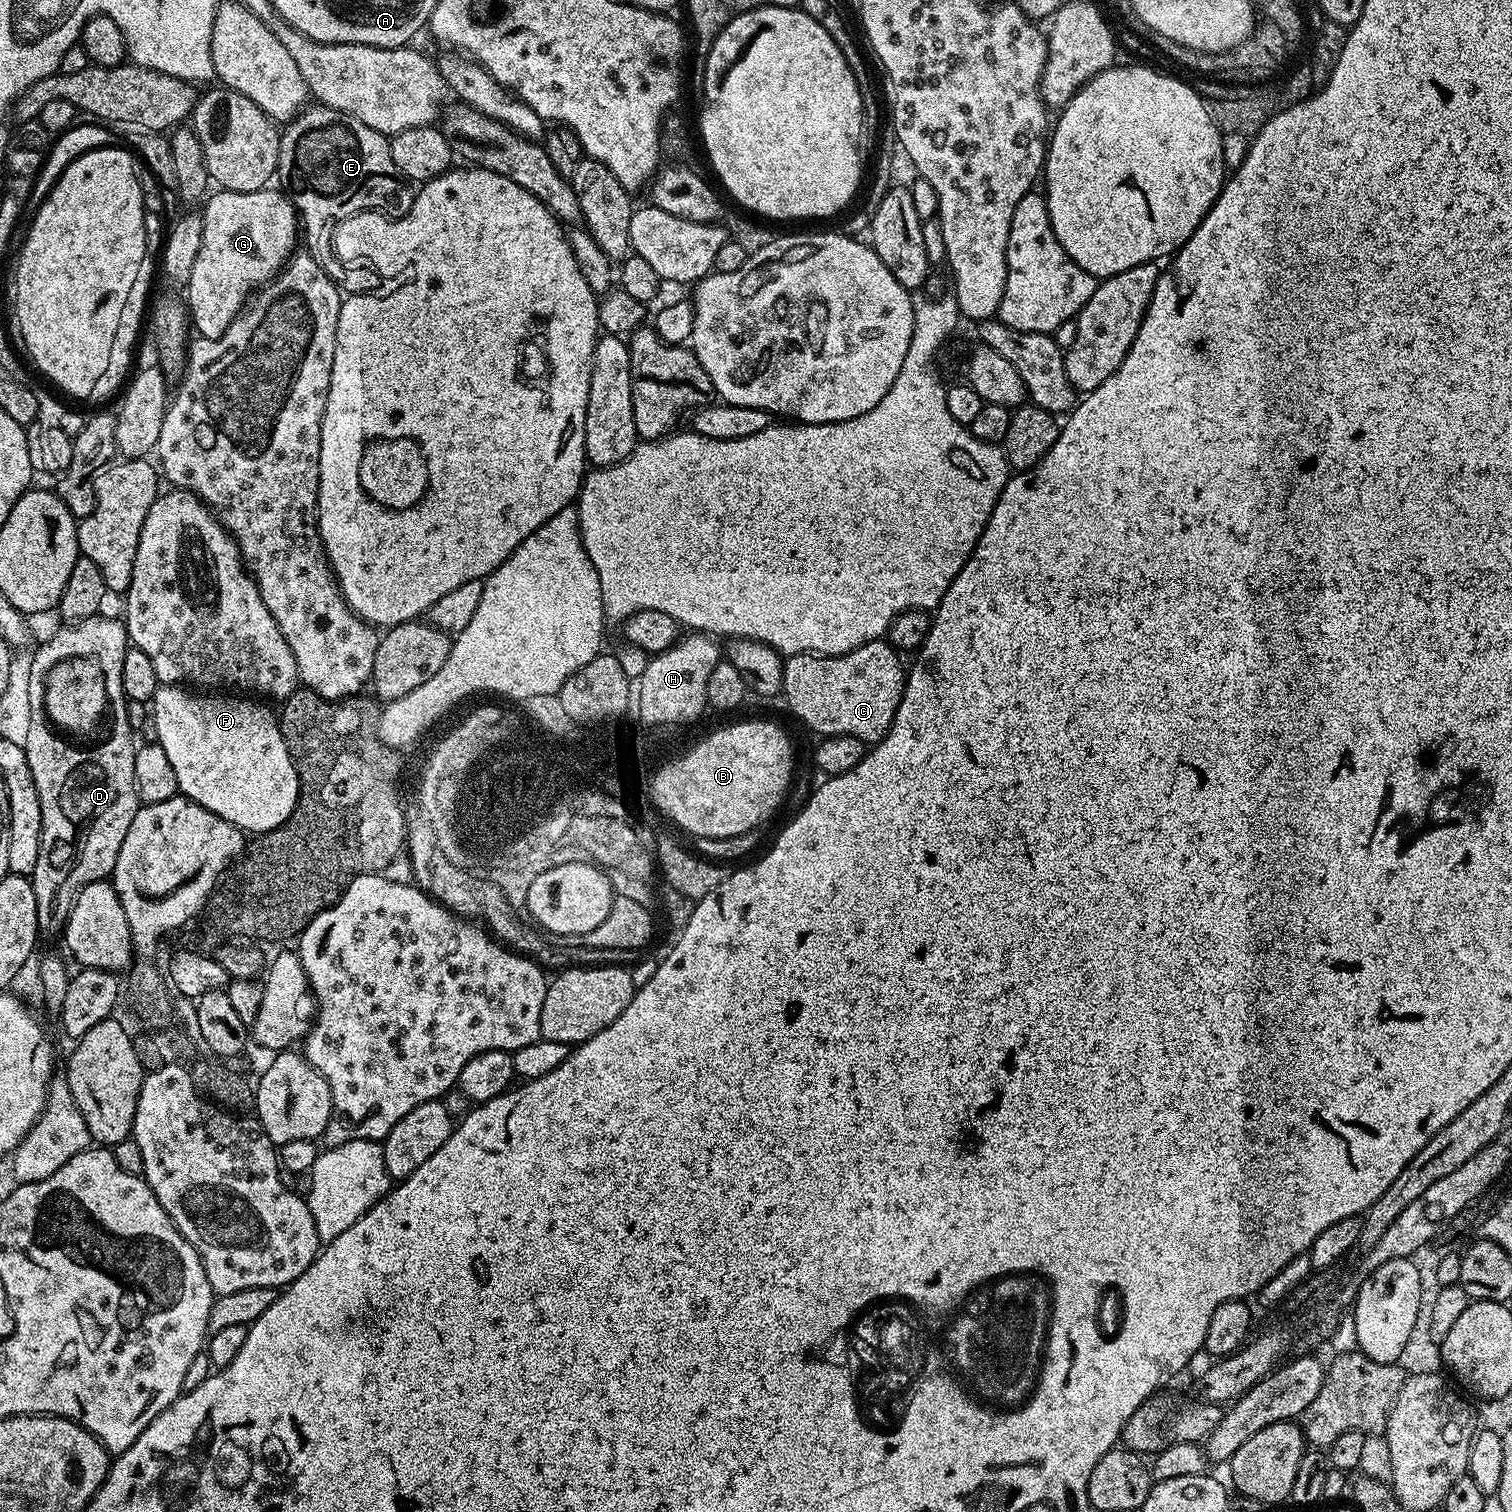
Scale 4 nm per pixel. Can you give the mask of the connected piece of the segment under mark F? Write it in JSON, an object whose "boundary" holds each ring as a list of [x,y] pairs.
{"boundary":[[[161,686],[156,689],[156,694],[150,701],[151,707],[156,707],[156,713],[153,711],[150,716],[151,723],[156,723],[156,736],[154,736],[154,740],[155,743],[162,746],[162,750],[166,750],[166,758],[170,758],[170,766],[174,766],[174,778],[178,778],[179,795],[187,796],[189,800],[193,800],[198,806],[218,814],[218,818],[230,822],[245,834],[263,834],[274,830],[278,826],[282,826],[288,821],[294,806],[298,802],[300,786],[296,767],[290,758],[290,750],[286,746],[284,735],[280,729],[277,713],[273,709],[271,712],[267,708],[267,706],[269,707],[267,703],[261,702],[256,698],[245,698],[240,694],[196,694],[200,696],[191,696],[188,692],[191,691],[184,686]]]}

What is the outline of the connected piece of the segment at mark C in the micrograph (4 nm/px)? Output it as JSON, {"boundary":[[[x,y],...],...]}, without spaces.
{"boundary":[[[887,639],[871,640],[841,656],[817,656],[811,652],[803,652],[784,660],[784,686],[782,697],[788,708],[808,728],[825,736],[853,736],[871,746],[890,730],[894,722],[894,714],[902,702],[905,665],[900,665],[901,653],[893,648]]]}

